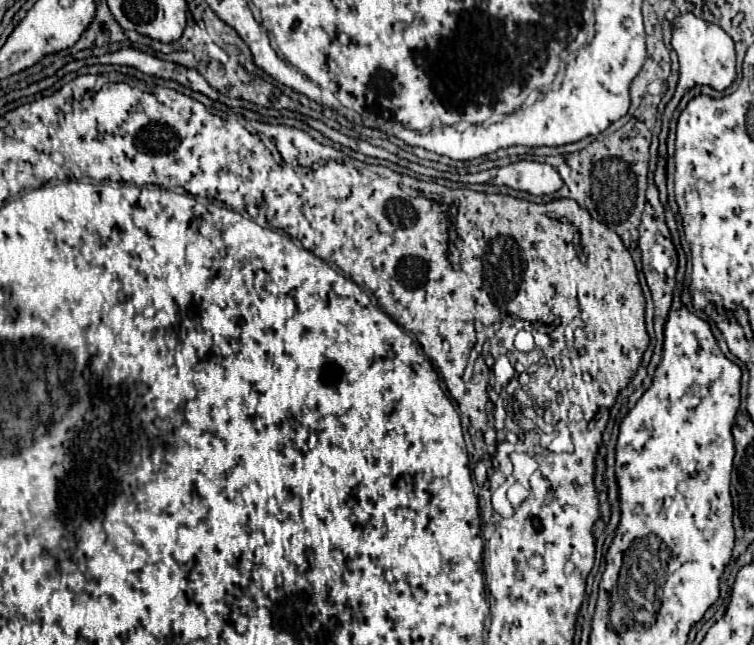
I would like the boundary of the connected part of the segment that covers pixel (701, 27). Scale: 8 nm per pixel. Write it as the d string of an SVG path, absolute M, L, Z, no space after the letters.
M685 13L679 15L675 19L675 27L673 27L673 41L671 41L673 49L679 55L679 83L677 83L677 91L673 95L673 99L667 103L665 113L663 113L663 127L659 133L659 161L657 161L657 171L655 171L655 183L659 187L659 191L667 191L665 189L665 139L667 139L667 123L679 103L679 99L683 97L685 91L689 91L693 85L711 85L719 91L727 89L737 75L735 69L735 45L733 39L715 23L703 21L699 17L695 17L693 13Z

